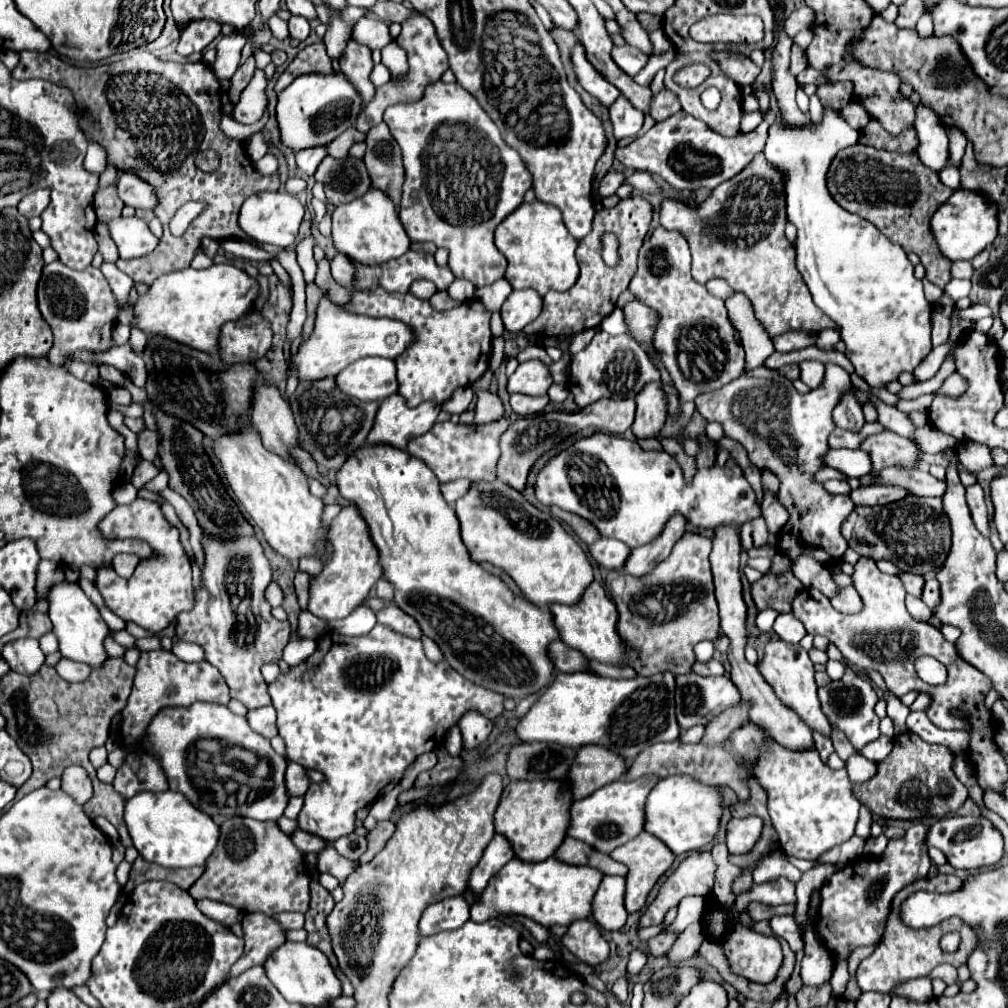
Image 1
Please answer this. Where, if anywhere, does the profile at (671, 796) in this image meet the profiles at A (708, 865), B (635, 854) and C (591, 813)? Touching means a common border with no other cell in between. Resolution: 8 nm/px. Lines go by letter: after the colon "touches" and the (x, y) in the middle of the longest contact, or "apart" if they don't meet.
A: touches (698, 850)
B: touches (661, 841)
C: touches (645, 802)

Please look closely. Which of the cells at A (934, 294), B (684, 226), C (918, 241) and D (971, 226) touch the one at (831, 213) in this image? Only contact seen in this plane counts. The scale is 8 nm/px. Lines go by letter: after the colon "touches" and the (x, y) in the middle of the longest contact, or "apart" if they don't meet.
A: touches (925, 295)
B: touches (809, 290)
C: touches (853, 212)
D: apart

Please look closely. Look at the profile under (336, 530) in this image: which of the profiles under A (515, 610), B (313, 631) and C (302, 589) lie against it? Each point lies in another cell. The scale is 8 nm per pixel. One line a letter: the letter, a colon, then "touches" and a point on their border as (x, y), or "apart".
A: touches (369, 535)
B: touches (317, 616)
C: touches (309, 594)

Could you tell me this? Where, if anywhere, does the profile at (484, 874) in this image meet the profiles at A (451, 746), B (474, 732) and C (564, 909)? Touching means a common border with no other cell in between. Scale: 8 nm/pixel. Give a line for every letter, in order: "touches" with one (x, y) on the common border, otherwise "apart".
A: apart
B: apart
C: touches (495, 874)

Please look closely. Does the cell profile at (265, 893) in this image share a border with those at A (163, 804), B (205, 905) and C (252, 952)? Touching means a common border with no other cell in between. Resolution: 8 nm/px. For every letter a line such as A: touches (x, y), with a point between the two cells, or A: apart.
A: touches (215, 848)
B: touches (221, 902)
C: touches (258, 912)

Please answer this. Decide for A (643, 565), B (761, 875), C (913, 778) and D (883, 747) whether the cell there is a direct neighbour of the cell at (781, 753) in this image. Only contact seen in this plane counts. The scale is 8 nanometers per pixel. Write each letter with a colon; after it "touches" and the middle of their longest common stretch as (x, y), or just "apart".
A: apart
B: touches (783, 852)
C: touches (854, 795)
D: apart

